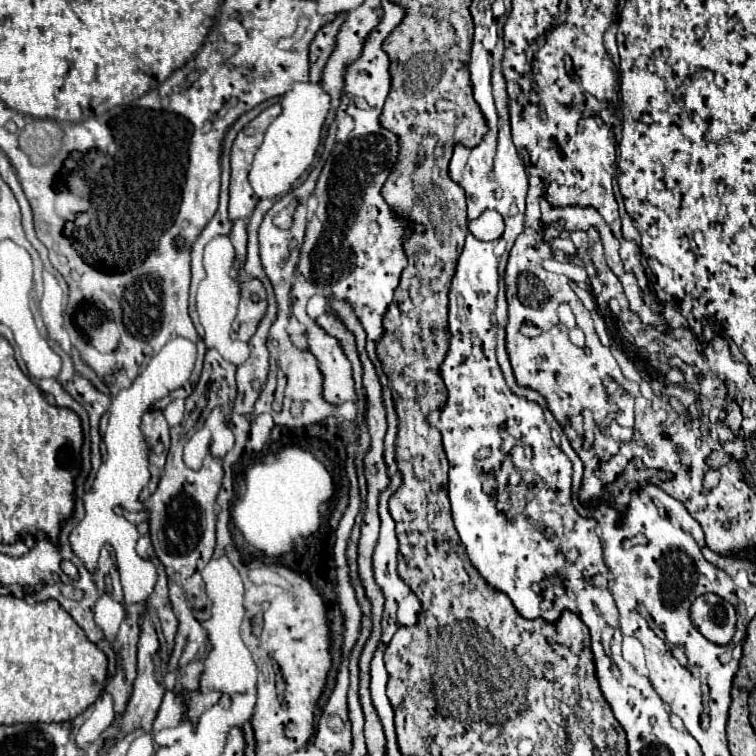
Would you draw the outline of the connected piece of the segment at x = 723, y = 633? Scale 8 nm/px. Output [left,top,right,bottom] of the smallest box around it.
[689,593,735,645]

